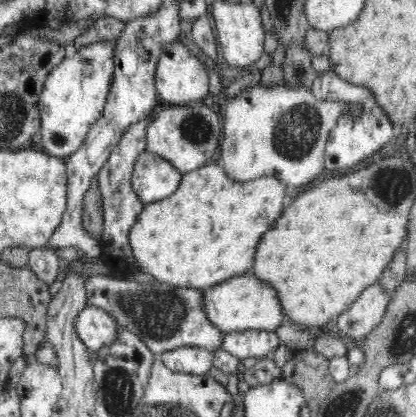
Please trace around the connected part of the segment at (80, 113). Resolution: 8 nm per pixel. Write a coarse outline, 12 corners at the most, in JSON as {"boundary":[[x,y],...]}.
{"boundary":[[116,43],[67,57],[40,96],[45,153],[69,158],[104,114]]}

